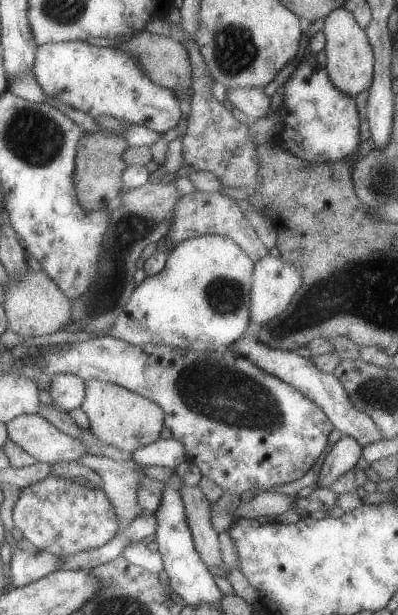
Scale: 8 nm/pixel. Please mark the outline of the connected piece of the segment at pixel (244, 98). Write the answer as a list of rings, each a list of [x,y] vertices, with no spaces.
[[[246,86],[228,89],[226,102],[243,111],[249,119],[257,120],[268,113],[271,98],[264,94],[264,88]]]

